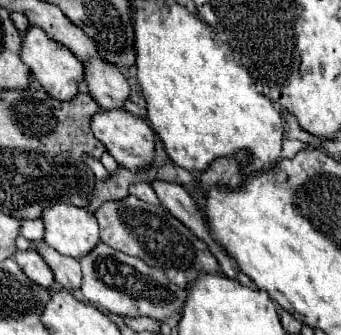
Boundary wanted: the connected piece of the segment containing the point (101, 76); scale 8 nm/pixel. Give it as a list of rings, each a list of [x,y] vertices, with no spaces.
[[[92,60],[92,64],[86,66],[86,84],[92,98],[106,110],[122,110],[124,102],[130,98],[130,86],[126,78],[116,66],[102,60]]]

